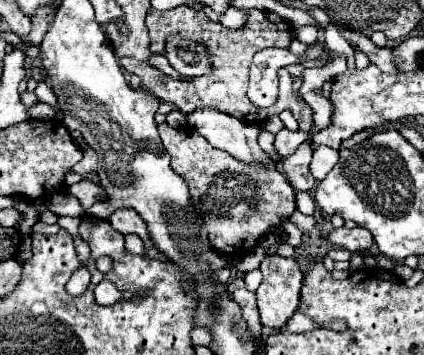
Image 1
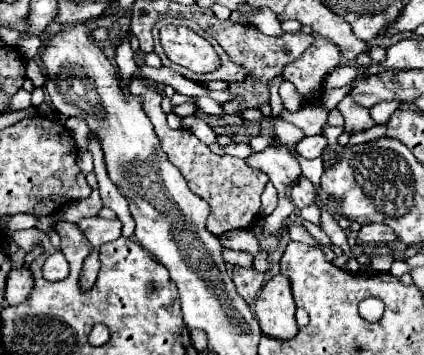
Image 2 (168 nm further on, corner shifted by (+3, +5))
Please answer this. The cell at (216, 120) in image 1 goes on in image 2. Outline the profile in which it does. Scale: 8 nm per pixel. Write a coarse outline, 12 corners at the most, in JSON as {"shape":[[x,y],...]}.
{"shape":[[266,147],[246,159],[266,173],[278,195],[296,181],[298,161],[286,149]]}

